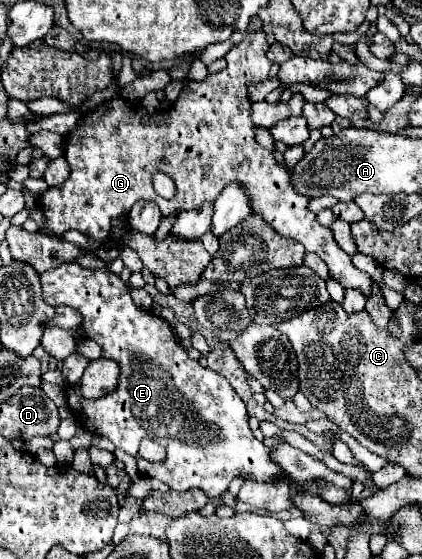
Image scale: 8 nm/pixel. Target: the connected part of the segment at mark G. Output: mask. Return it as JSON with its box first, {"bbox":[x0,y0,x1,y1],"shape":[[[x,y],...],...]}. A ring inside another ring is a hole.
{"bbox":[39,32,373,298],"shape":[[[259,32],[247,34],[243,42],[239,42],[227,52],[225,70],[209,74],[203,82],[185,84],[177,102],[167,110],[149,114],[143,106],[137,108],[135,104],[129,104],[123,98],[113,98],[101,104],[99,108],[95,108],[93,112],[81,114],[75,130],[69,132],[65,140],[65,160],[71,166],[71,178],[63,182],[61,186],[47,188],[39,196],[39,206],[45,218],[45,222],[39,226],[39,232],[53,236],[53,238],[61,238],[63,232],[67,232],[69,228],[75,228],[81,234],[91,236],[103,246],[107,246],[111,240],[111,228],[113,228],[111,220],[127,216],[131,206],[141,198],[153,200],[159,206],[163,216],[171,216],[175,212],[195,210],[205,202],[211,204],[229,182],[239,182],[249,192],[251,210],[255,214],[261,214],[263,220],[277,234],[301,242],[307,252],[313,252],[319,258],[323,258],[323,262],[329,268],[329,274],[335,280],[339,280],[345,288],[359,288],[367,298],[371,298],[371,292],[373,292],[371,278],[353,266],[351,256],[343,252],[339,244],[335,244],[333,232],[321,226],[315,214],[307,210],[307,198],[299,196],[291,188],[289,172],[277,166],[273,154],[255,140],[255,124],[251,120],[251,100],[247,96],[247,86],[253,82],[253,78],[267,80],[269,68],[271,68],[271,62],[265,56],[267,50],[269,50],[269,44],[265,42],[265,36],[259,36]],[[155,172],[165,172],[177,184],[177,194],[171,200],[161,198],[155,192],[153,182],[151,182],[151,176]]]}

